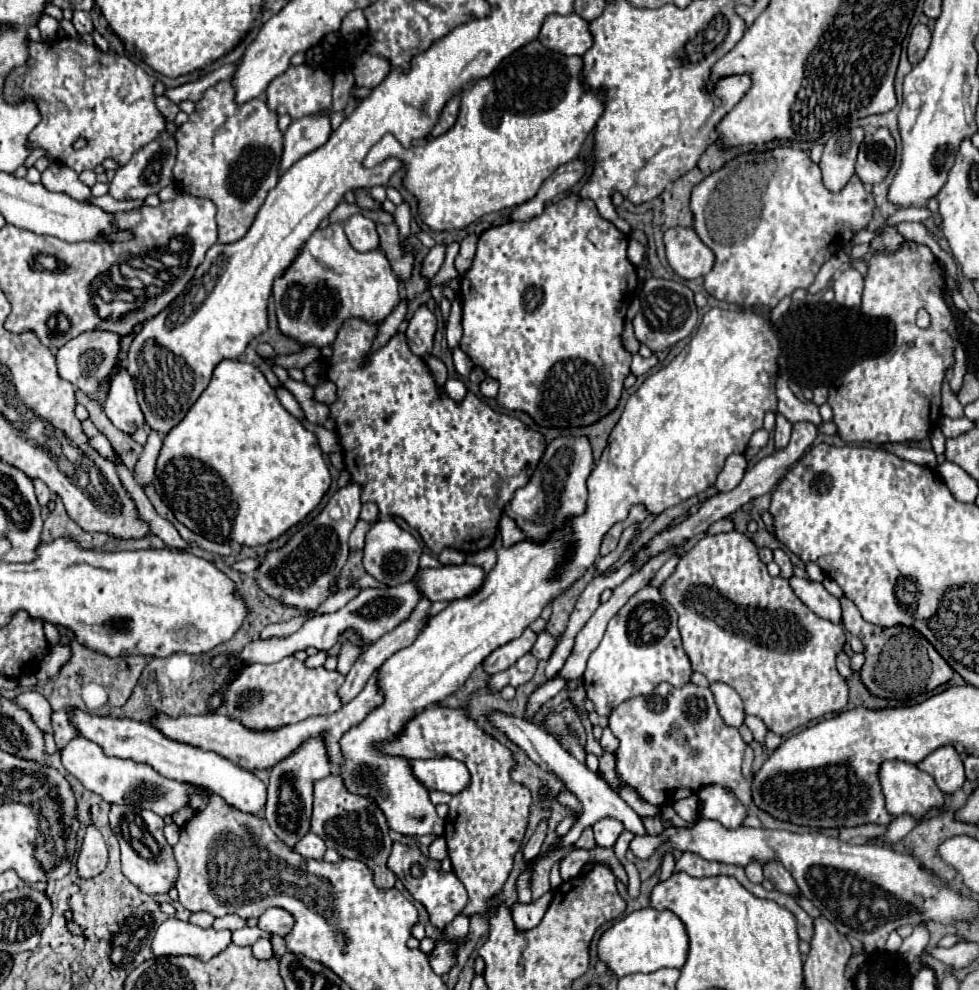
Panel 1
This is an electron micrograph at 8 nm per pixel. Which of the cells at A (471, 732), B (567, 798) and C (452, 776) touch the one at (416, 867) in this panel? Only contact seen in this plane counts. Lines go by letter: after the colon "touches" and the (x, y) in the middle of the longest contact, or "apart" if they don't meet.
A: touches (464, 888)
B: apart
C: apart

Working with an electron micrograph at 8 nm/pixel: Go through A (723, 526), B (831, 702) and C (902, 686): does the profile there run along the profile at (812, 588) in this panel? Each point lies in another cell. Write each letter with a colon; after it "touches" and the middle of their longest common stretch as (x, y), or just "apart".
A: apart
B: touches (808, 606)
C: touches (841, 610)

